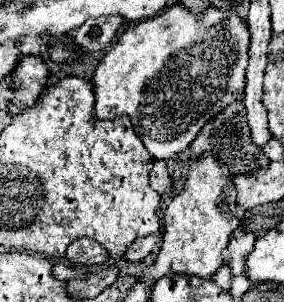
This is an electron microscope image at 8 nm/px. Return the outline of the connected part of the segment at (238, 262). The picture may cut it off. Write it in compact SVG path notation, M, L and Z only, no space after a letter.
M245 233L239 237L233 237L231 243L227 245L227 253L229 253L229 267L233 275L239 275L245 271L245 253L249 253L249 249L253 247L253 241L257 239L255 233Z

